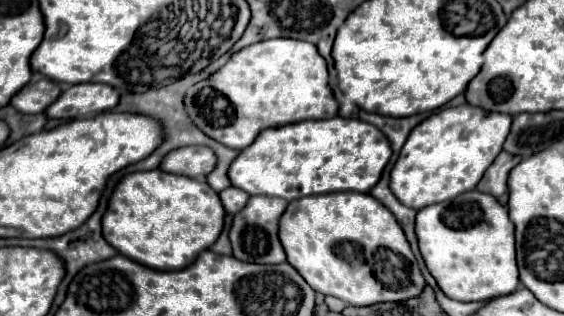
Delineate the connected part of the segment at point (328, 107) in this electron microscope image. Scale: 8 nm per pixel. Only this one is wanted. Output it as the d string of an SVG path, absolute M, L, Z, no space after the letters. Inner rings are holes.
M282 37L266 39L260 41L258 45L248 45L246 49L234 53L224 67L220 67L208 79L198 81L194 87L186 91L184 105L188 117L204 135L236 151L248 147L262 129L280 127L302 119L328 119L328 117L336 117L338 113L338 103L328 85L328 67L324 57L320 57L314 45L310 45L308 41L282 39Z

